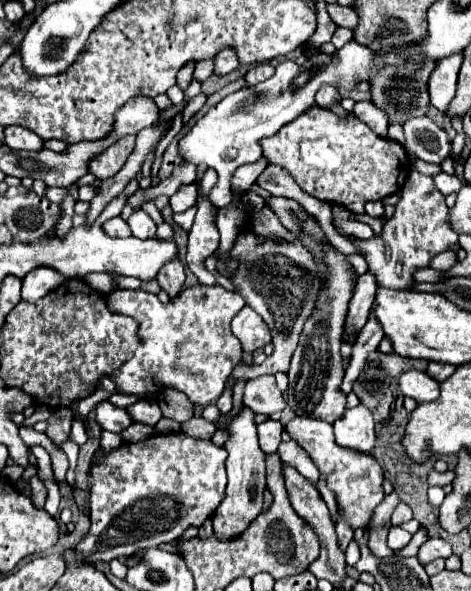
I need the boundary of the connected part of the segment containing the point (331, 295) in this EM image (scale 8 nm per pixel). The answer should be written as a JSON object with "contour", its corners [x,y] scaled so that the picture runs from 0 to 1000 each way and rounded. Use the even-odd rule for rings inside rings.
{"contour":[[[575,335],[575,352],[584,355],[584,362],[592,365],[597,379],[622,393],[643,396],[635,403],[635,409],[643,409],[656,423],[665,423],[665,430],[677,440],[690,440],[690,447],[703,453],[699,464],[690,464],[690,491],[673,508],[669,518],[669,531],[652,541],[639,572],[635,572],[635,585],[622,596],[618,606],[618,626],[614,626],[614,657],[605,663],[605,680],[614,684],[618,694],[652,694],[652,701],[660,707],[673,711],[690,711],[690,714],[711,714],[720,707],[720,701],[732,697],[732,684],[737,684],[737,670],[724,663],[724,646],[728,646],[728,606],[720,599],[720,585],[724,585],[724,562],[728,562],[728,541],[737,531],[737,514],[749,501],[749,477],[745,477],[745,447],[737,443],[737,437],[711,423],[699,406],[686,399],[677,379],[660,369],[652,369],[648,355],[635,349],[635,342],[614,338],[614,335]]]}

